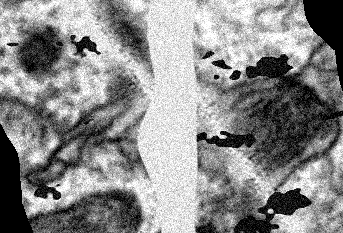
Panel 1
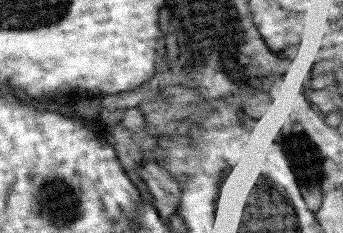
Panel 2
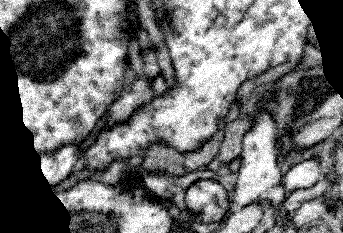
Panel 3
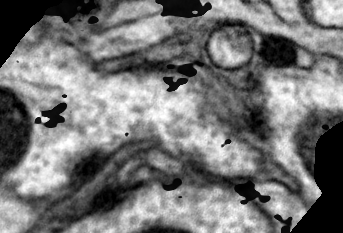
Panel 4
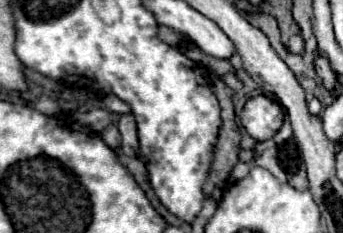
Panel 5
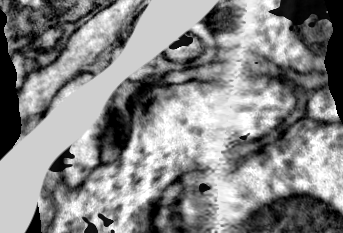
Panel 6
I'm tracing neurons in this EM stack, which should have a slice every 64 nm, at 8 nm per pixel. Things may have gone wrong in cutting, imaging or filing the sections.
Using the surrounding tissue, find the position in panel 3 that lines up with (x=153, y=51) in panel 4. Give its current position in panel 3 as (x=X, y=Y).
(x=237, y=131)

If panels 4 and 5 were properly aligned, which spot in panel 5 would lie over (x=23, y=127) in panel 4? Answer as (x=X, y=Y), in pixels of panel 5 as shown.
(x=69, y=9)

